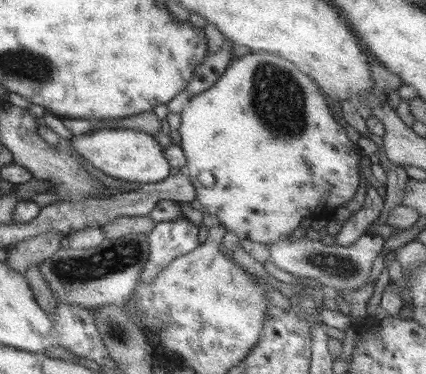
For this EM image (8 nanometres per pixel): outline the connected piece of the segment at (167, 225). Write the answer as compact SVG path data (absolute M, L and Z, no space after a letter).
M183 218L154 222L153 228L147 234L149 255L146 266L138 274L138 284L150 283L154 276L158 275L162 268L166 267L174 258L194 250L198 246L197 232L198 227Z

